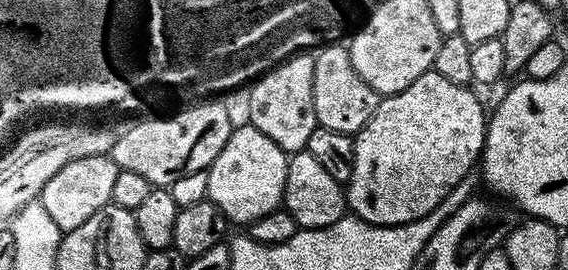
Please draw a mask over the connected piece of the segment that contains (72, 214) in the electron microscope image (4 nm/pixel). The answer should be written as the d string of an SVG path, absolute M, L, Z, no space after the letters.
M110 153L74 159L54 173L43 186L41 201L45 212L49 212L53 224L57 224L61 232L81 228L81 224L85 224L93 212L112 201L113 184L119 172L119 165L111 159Z

